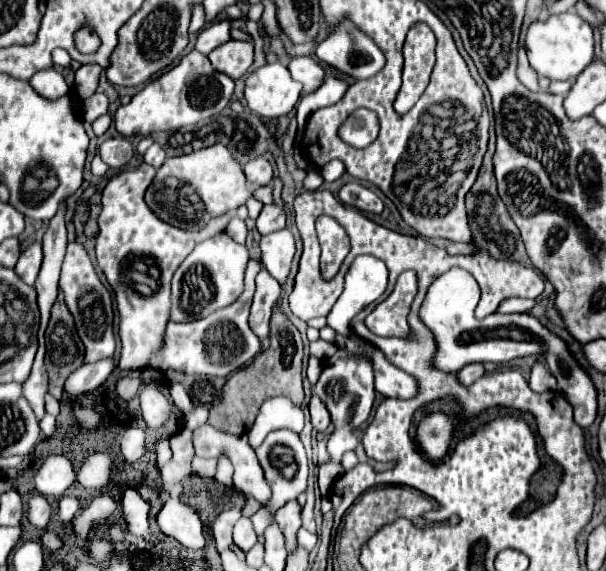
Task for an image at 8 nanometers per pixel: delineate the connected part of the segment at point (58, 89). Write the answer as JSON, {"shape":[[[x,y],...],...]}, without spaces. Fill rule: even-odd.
{"shape":[[[48,67],[48,69],[40,69],[38,73],[34,73],[34,77],[30,79],[32,87],[36,89],[36,93],[40,93],[42,97],[48,97],[48,99],[54,99],[54,97],[60,97],[64,93],[68,93],[68,85],[64,81],[64,77],[54,69],[54,67]]]}

